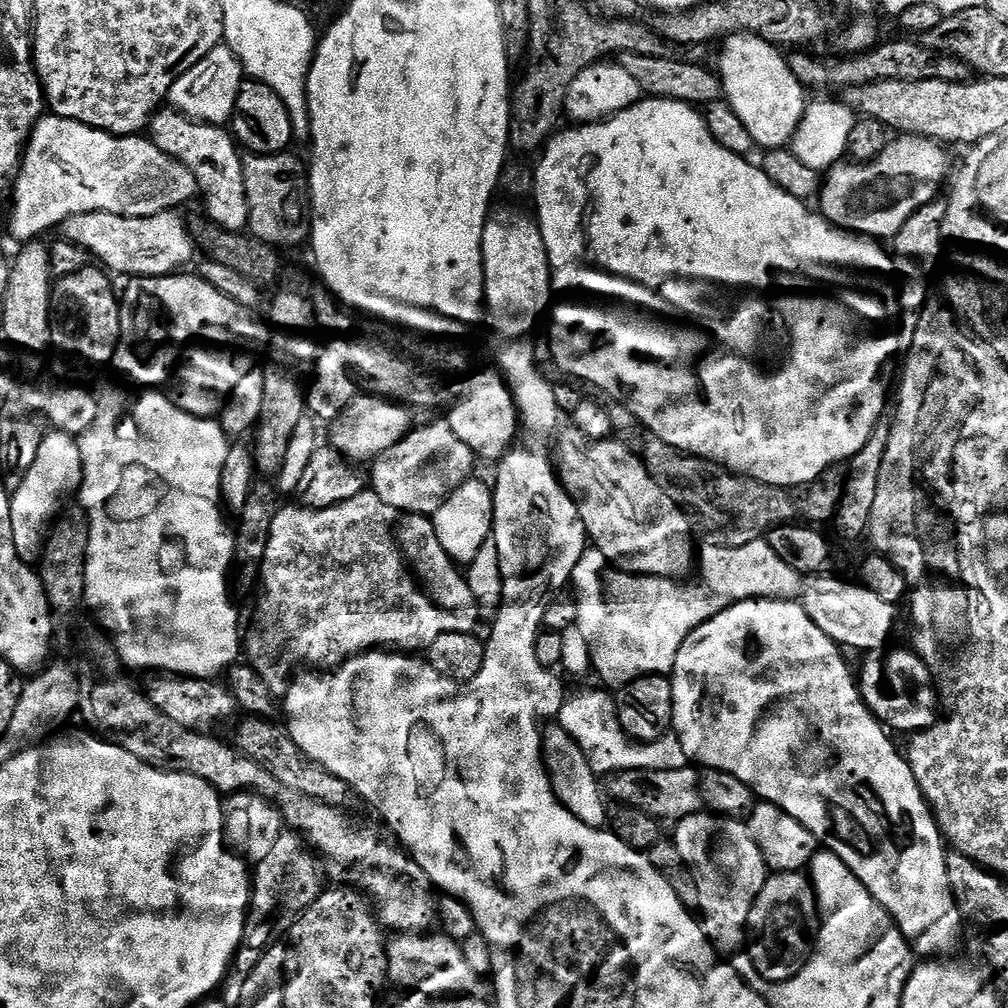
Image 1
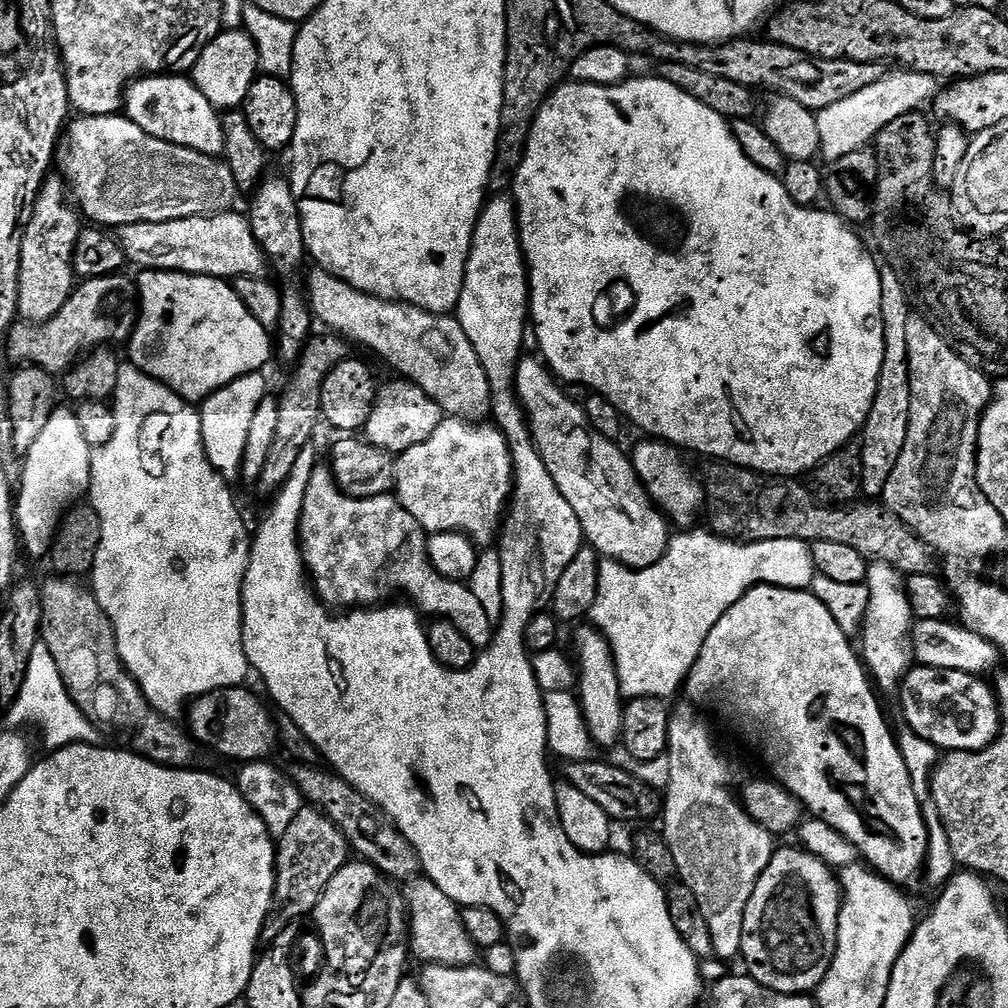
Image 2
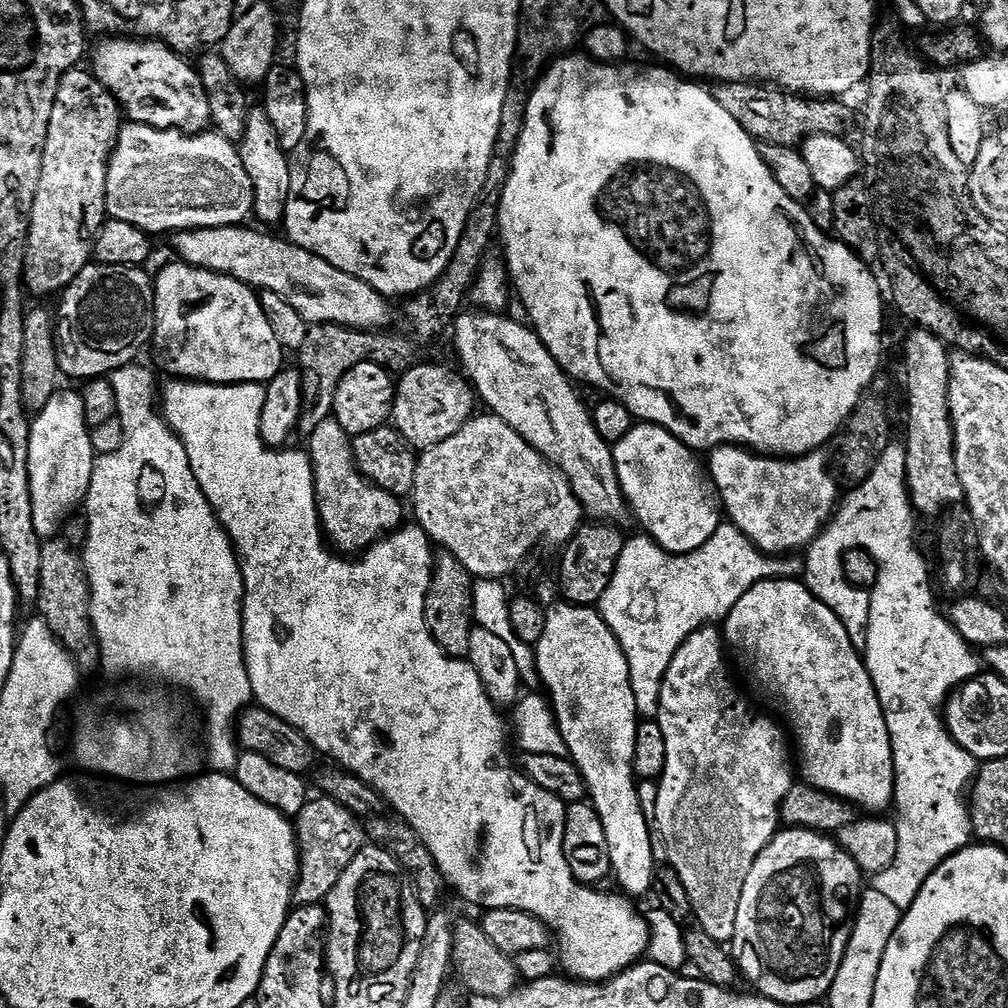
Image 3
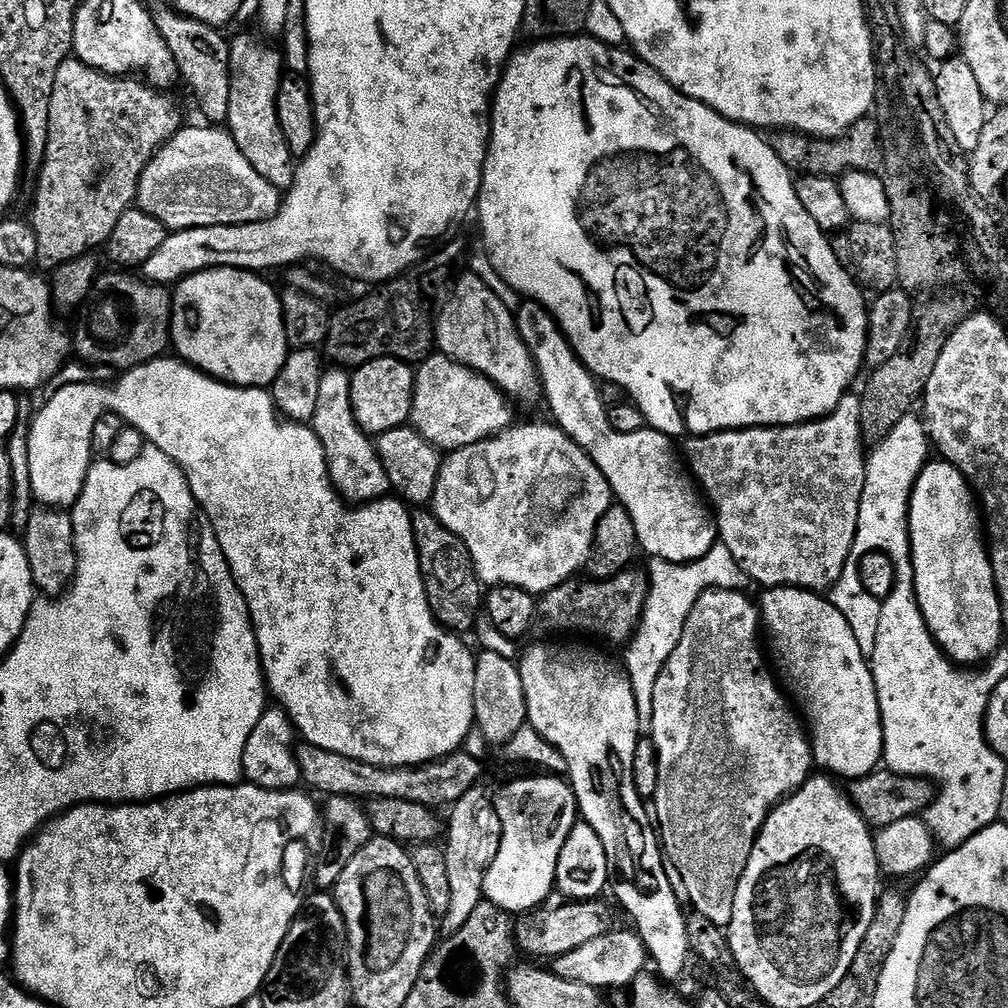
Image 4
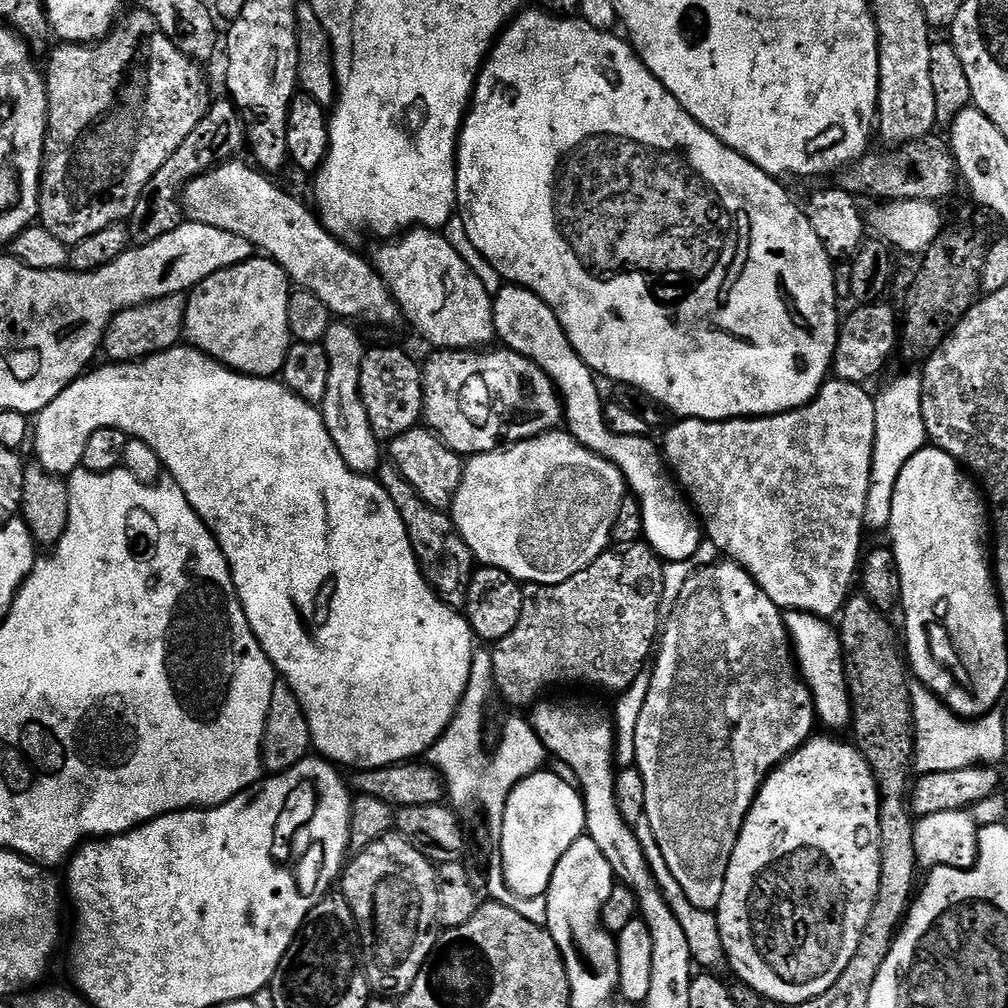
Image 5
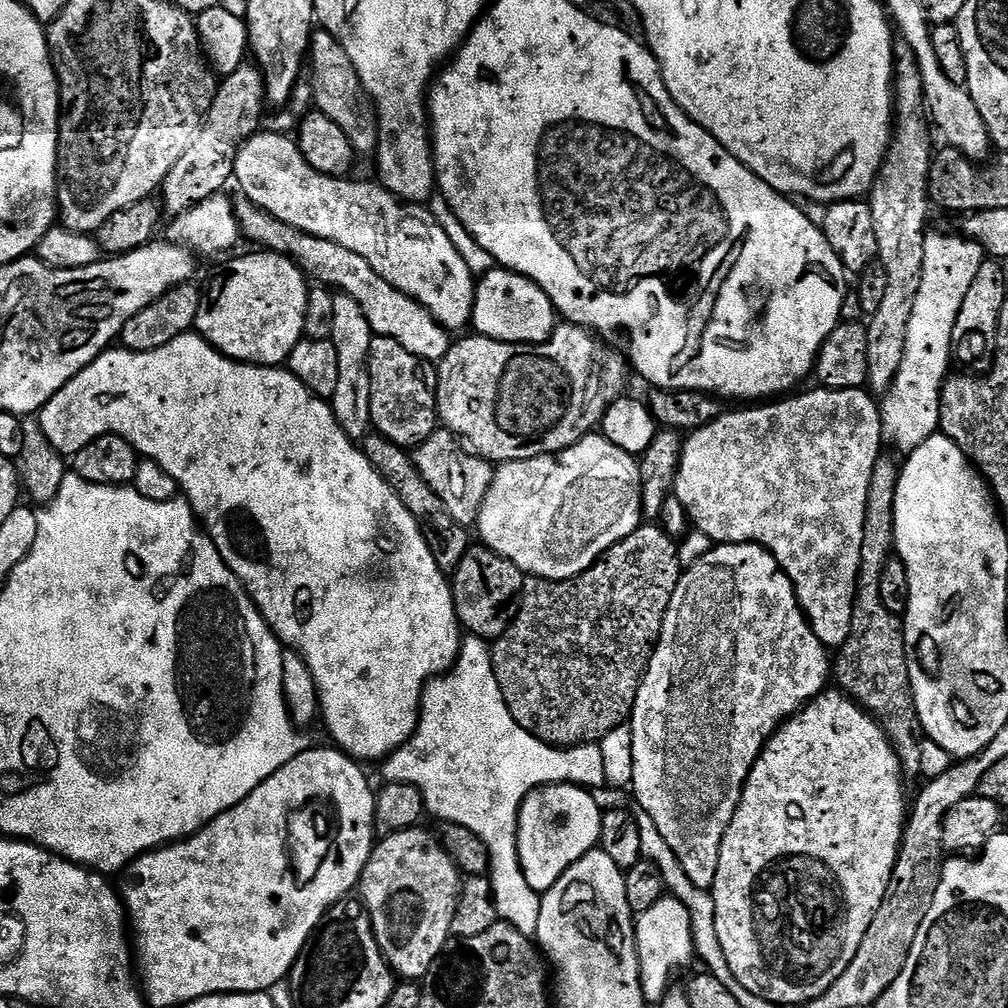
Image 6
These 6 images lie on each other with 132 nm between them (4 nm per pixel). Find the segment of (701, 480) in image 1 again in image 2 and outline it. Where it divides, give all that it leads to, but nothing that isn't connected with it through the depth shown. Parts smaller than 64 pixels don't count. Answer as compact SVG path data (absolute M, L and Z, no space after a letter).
M727 462L709 463L708 473L703 473L702 483L706 493L707 527L723 540L734 540L741 544L753 544L763 540L803 540L818 542L842 542L853 550L858 550L870 562L889 564L905 577L918 574L933 575L933 549L923 544L902 518L898 518L880 502L853 502L847 506L829 506L814 495L811 487L804 488L792 478L773 478L767 474L754 472Z

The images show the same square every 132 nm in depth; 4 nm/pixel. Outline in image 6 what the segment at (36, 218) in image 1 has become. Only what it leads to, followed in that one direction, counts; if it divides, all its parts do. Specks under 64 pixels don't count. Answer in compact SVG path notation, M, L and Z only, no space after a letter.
M245 198L237 199L234 205L236 220L245 237L249 236L261 249L287 256L300 266L305 277L319 282L323 287L354 298L358 306L362 307L362 312L370 322L375 335L394 338L400 346L405 346L410 354L429 363L437 363L444 359L452 345L449 331L420 303L402 294L396 287L391 286L390 282L386 282L364 258L344 246L339 246L338 242L326 242L326 238L311 236L300 232L294 226L288 226L286 222L272 217Z

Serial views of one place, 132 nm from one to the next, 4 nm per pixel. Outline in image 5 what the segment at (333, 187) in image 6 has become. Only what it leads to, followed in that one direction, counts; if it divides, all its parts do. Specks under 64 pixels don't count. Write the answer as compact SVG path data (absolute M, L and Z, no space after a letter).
M413 228L399 238L389 239L376 252L374 267L380 273L401 313L408 312L408 320L420 327L420 332L440 350L476 350L497 339L492 309L493 293L476 277L476 272L460 257L460 252L439 231L431 228Z

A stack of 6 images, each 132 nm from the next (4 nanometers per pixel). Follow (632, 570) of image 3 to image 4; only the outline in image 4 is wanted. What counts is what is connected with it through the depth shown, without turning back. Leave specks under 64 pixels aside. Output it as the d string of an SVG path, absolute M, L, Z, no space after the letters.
M717 543L701 560L691 560L689 564L672 564L669 560L655 558L647 561L646 577L648 594L644 597L644 612L640 615L640 623L627 641L628 653L622 659L623 667L630 678L630 686L634 692L634 702L638 706L641 725L652 723L652 703L654 702L654 686L670 658L674 654L674 646L682 636L686 618L694 608L694 602L703 592L712 588L730 588L733 590L745 583L744 572L738 566L734 554L726 550L726 546Z

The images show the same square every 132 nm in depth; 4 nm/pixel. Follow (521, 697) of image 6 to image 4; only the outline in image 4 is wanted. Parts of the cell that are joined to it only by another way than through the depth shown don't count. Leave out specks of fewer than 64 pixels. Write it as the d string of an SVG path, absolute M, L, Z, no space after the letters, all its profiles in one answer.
M625 570L609 580L573 578L559 584L554 590L543 593L536 606L538 624L552 632L568 632L571 628L581 628L608 640L627 641L640 623L644 612L644 597L648 594L645 573Z

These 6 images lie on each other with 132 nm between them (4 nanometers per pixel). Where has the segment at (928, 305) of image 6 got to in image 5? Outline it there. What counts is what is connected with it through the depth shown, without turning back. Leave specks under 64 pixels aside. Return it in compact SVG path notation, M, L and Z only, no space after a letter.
M900 376L881 396L875 397L876 402L876 437L874 438L874 454L872 455L872 473L870 474L870 494L866 498L866 514L864 523L869 529L887 529L894 502L894 486L898 482L898 474L902 474L902 466L914 458L929 443L926 422L922 418L922 386L923 379L916 376Z

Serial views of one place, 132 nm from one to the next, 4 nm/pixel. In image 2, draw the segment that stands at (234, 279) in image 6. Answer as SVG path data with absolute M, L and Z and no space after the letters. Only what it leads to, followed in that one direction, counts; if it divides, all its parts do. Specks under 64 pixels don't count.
M144 270L139 275L140 317L132 331L132 339L126 345L127 359L140 372L162 382L182 399L203 402L238 378L264 370L268 359L274 356L273 337L264 329L262 322L246 310L242 298L238 298L229 281L216 276L195 276L189 272Z

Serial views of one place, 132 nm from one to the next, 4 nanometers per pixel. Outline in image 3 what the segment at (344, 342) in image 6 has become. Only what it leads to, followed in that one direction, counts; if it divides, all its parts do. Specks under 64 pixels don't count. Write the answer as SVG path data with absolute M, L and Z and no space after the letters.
M336 419L322 422L322 426L307 437L306 444L312 460L316 509L320 511L324 535L337 553L363 554L405 523L401 497L392 496L364 479L354 462L352 437L338 426Z

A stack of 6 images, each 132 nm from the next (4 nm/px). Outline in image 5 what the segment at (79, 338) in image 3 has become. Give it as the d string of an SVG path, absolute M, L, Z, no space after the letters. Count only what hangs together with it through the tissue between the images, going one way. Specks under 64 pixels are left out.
M179 292L173 296L163 296L157 300L152 300L148 304L139 304L133 308L122 310L112 319L106 330L102 345L103 355L108 355L107 359L109 361L130 364L137 360L146 360L149 356L156 356L159 352L167 352L169 348L177 347L184 336L184 319L186 318L187 305L187 295Z

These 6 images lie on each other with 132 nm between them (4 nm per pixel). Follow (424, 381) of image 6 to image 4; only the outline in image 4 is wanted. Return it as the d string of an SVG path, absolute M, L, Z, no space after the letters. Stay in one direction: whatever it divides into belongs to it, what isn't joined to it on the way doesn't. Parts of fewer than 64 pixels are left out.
M383 356L363 364L351 373L350 402L354 418L363 432L375 438L386 430L405 427L412 419L416 374L413 365Z

